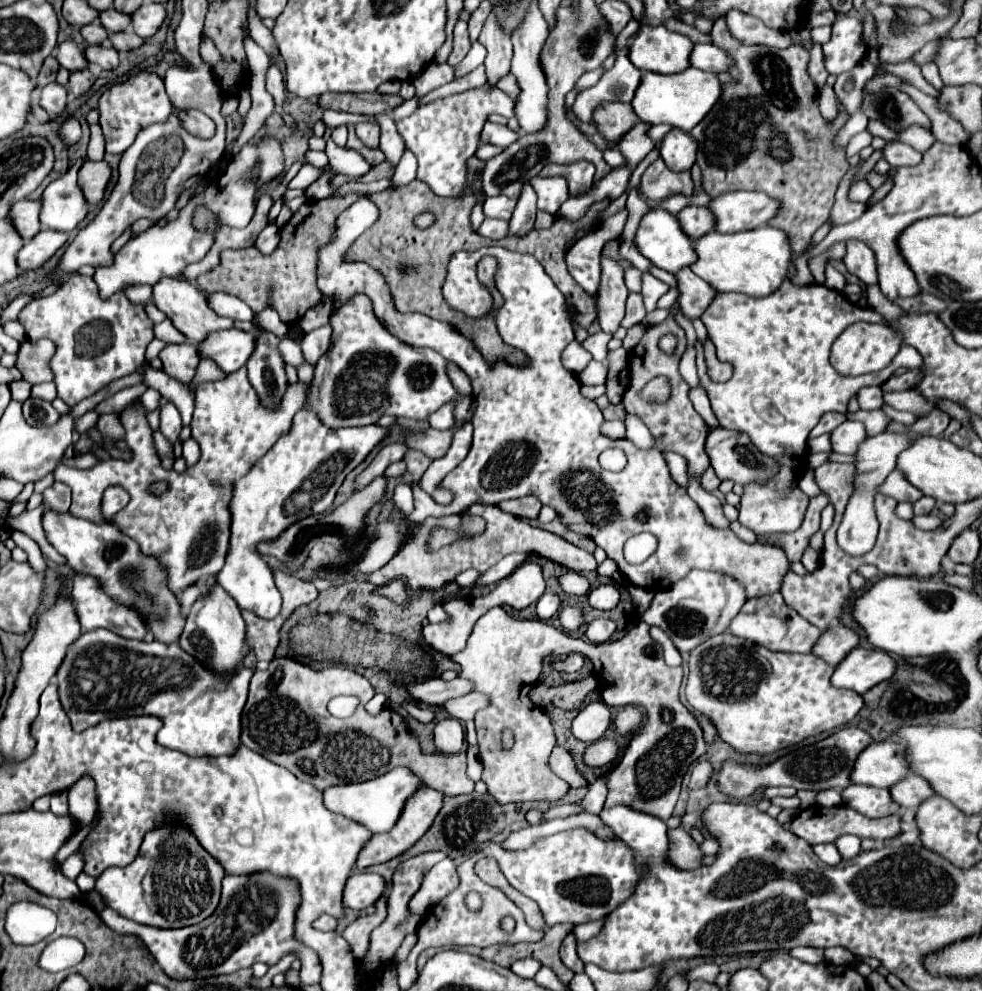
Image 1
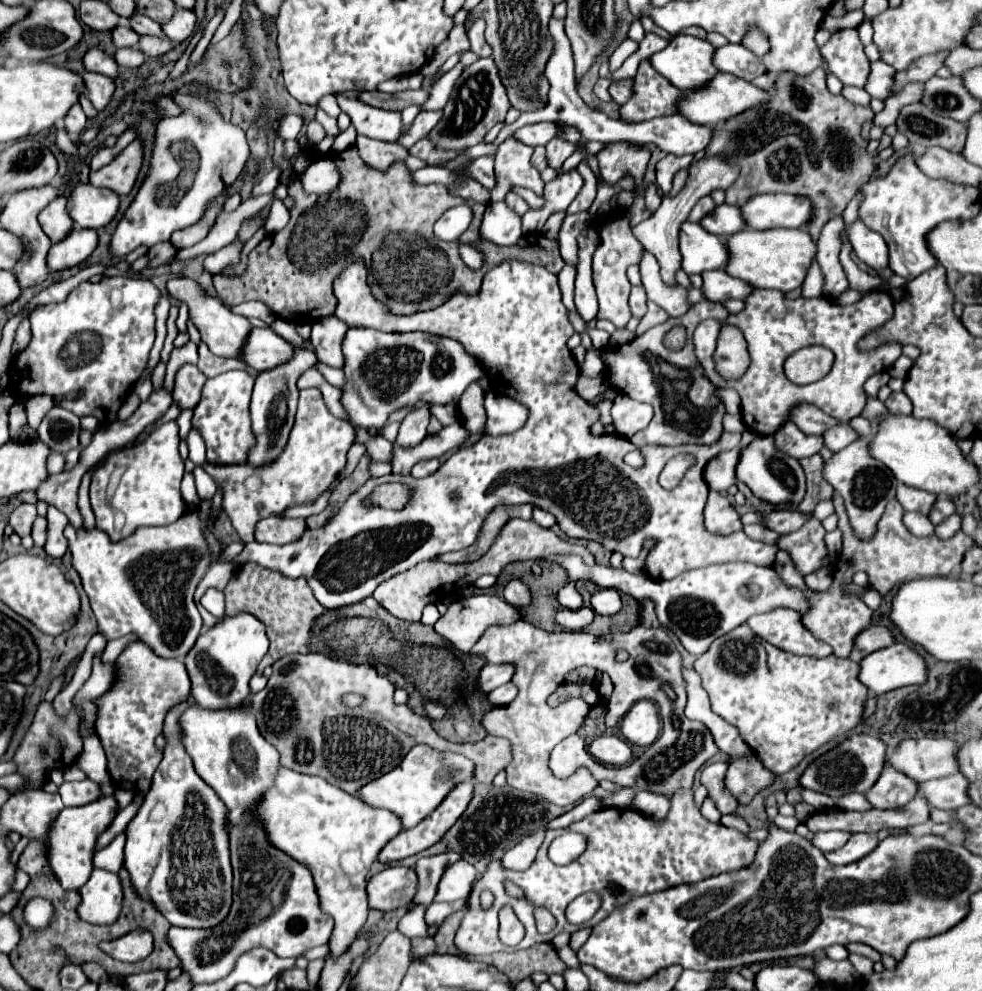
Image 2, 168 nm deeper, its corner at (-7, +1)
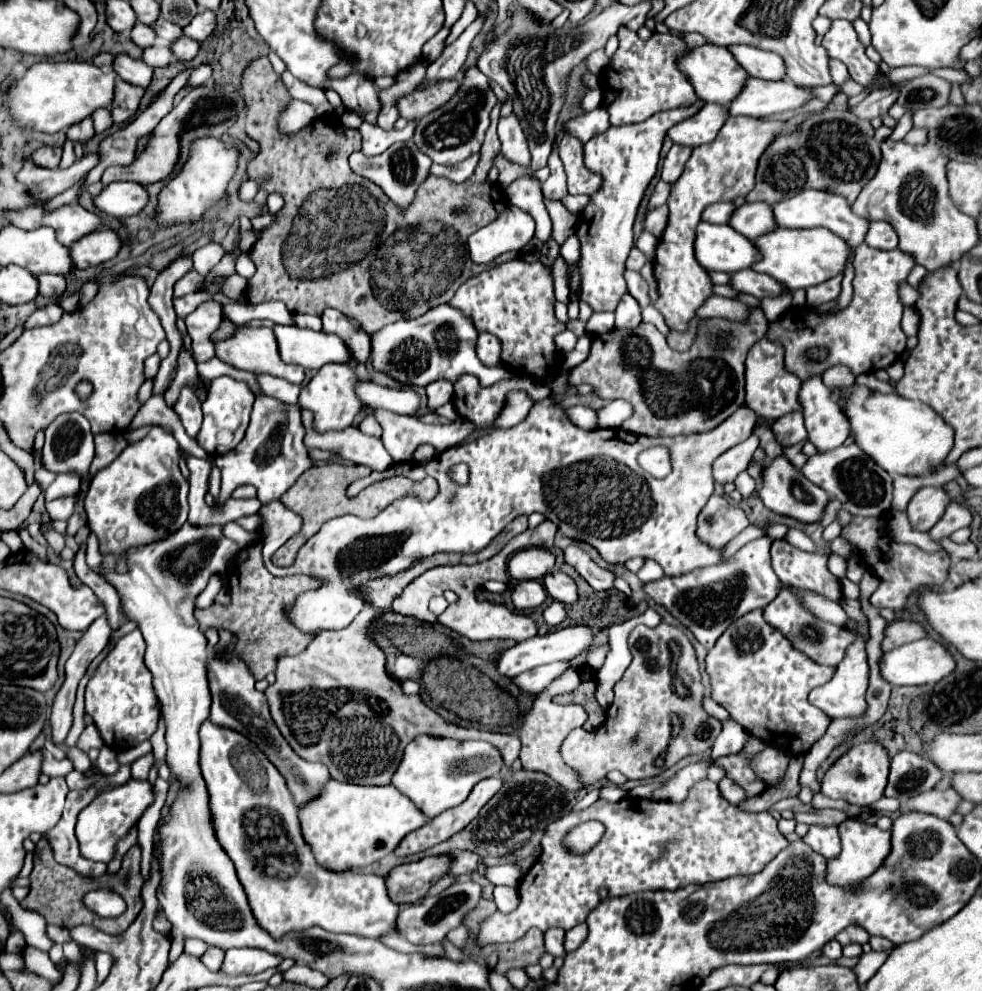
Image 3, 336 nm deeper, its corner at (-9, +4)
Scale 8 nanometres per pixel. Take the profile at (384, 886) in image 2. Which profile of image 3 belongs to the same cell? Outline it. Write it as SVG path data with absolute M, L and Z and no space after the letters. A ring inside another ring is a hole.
M451 855L423 857L395 867L387 877L387 889L395 903L417 903L425 897L433 883L451 873Z

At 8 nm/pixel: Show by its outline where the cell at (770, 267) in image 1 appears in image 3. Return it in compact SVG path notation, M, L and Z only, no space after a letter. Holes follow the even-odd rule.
M779 227L779 229L755 239L755 245L759 247L759 251L763 251L763 259L759 263L755 263L753 269L779 279L779 283L783 283L791 291L819 285L819 283L843 273L847 267L847 261L851 257L851 247L839 235L831 233L825 227L813 227L813 229Z

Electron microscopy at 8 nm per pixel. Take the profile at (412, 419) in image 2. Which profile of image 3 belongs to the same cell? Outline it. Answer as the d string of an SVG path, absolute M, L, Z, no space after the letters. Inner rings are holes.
M439 379L427 385L427 401L431 409L437 409L439 405L449 403L453 397L453 383L447 379Z

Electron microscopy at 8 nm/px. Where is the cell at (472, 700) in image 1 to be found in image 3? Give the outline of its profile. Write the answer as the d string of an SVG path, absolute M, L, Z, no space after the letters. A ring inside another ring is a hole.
M555 661L555 663L525 671L523 675L517 675L513 679L513 683L517 687L523 687L523 691L527 691L527 693L541 693L549 683L553 683L557 677L561 677L571 667L573 667L571 661Z

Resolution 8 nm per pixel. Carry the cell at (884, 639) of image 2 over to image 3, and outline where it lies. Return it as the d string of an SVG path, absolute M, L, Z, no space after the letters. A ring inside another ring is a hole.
M895 621L893 625L889 625L885 629L885 641L883 641L883 651L893 651L899 645L917 641L917 639L925 639L927 631L921 623L915 621Z

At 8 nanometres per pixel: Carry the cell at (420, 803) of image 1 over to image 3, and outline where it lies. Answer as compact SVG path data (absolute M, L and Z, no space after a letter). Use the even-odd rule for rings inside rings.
M491 777L483 783L477 783L465 803L461 803L455 809L443 811L441 815L433 817L431 823L427 823L427 827L421 827L419 831L407 835L407 839L403 839L403 843L395 849L395 855L409 857L421 853L437 843L443 843L447 837L453 837L455 833L463 831L477 817L477 813L491 799L491 795L495 795L501 789L501 785L501 777Z

